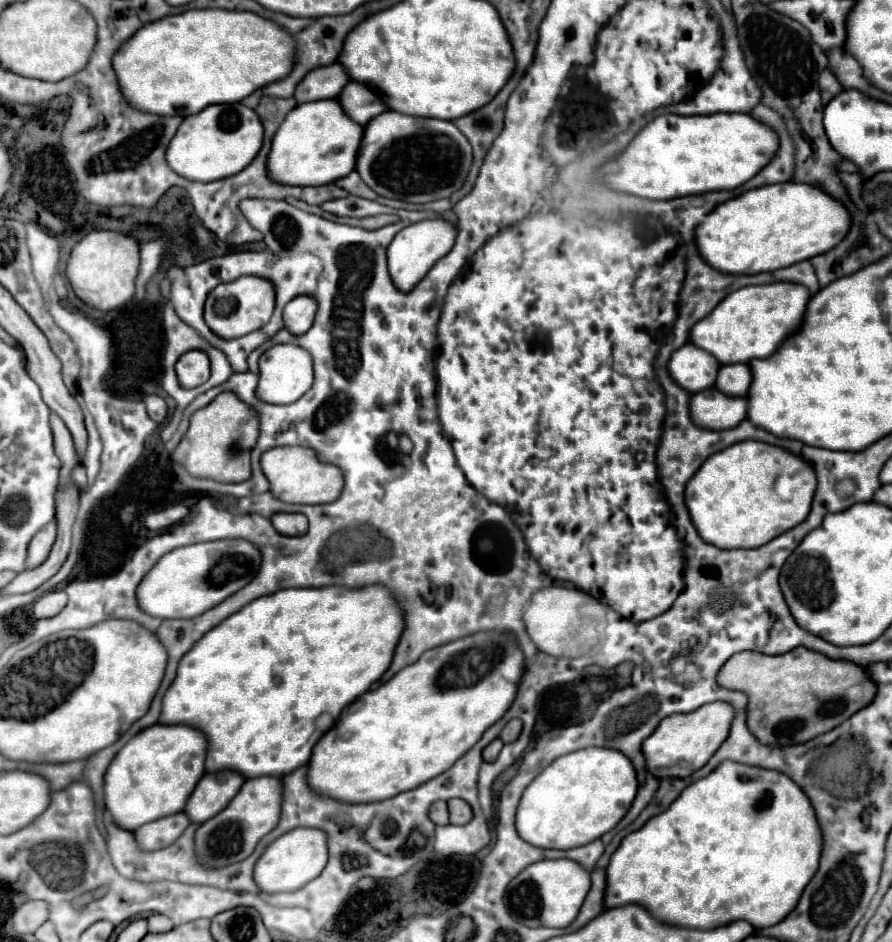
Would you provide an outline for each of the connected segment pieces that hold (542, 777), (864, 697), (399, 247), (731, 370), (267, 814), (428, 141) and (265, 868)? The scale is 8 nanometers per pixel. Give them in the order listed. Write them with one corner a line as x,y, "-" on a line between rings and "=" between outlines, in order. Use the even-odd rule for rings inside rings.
581,749
555,759
523,791
515,829
523,841
541,849
575,849
611,831
637,793
631,761
613,749
=
795,647
775,657
755,651
737,653
717,673
717,683
725,689
743,691
749,697
747,729
759,743
775,747
807,743
835,729
875,695
875,687
865,669
827,659
805,647
=
427,219
427,221
413,223
413,225
401,229
387,249
389,273
391,273
391,279
395,281
395,285
401,291
413,289
413,285
417,281
421,281
421,277
433,267
433,263
439,261
453,247
455,237
457,237
457,227
445,219
=
723,365
717,373
715,387
731,397
745,397
745,389
749,389
749,367
747,365
=
259,777
257,781
245,781
243,787
239,789
239,793
233,797
233,801
221,811
217,813
213,819
205,821
197,833
195,833
195,857
203,867
227,867
233,865
237,861
243,861
245,857
249,857
255,849
255,845
259,843
259,839
263,835
267,835
279,821
279,811
281,811
281,781
273,781
273,777
=
383,111
363,127
355,171
361,175
367,187
371,187
381,197
401,201
407,199
409,203
427,203
451,197
451,193
455,193
463,185
469,173
469,165
469,141
451,121
=
295,829
275,839
259,857
253,869
253,879
261,893
289,893
307,885
321,873
327,861
325,833
317,829

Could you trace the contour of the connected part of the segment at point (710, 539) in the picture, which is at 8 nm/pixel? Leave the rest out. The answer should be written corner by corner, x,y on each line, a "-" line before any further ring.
743,441
743,443
731,445
729,449
713,453
699,467
695,477
691,477
691,481
685,487
685,505
697,533
709,545
715,545
717,549
727,549
727,551
753,549
769,543
771,539
795,527
807,517
811,509
815,485
817,485
815,473
809,463
805,461
801,463
799,457
773,445
767,445
761,441

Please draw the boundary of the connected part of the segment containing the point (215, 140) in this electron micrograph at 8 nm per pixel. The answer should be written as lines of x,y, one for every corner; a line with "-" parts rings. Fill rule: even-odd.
241,103
209,105
203,111
185,117
165,151
165,161
177,175
189,181
209,183
245,169
257,155
261,141
263,125
253,109

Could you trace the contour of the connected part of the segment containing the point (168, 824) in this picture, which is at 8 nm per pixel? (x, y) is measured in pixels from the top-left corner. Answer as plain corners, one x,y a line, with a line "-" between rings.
183,813
161,817
153,823
141,825
133,835
141,851
157,851
169,847
189,825
189,819

